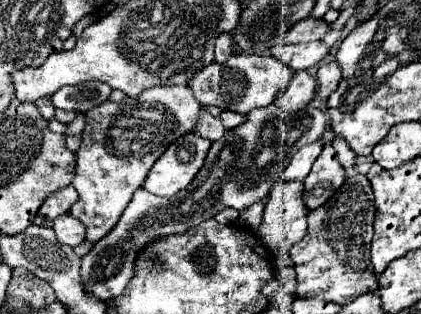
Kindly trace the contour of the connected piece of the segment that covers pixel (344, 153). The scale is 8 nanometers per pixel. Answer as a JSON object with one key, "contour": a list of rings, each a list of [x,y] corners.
{"contour":[[[333,136],[331,146],[335,148],[335,152],[337,152],[337,156],[339,156],[339,162],[341,162],[341,166],[345,168],[347,176],[353,176],[353,174],[355,174],[355,170],[353,170],[353,164],[355,164],[355,154],[351,152],[349,144],[345,144],[339,136]]]}

